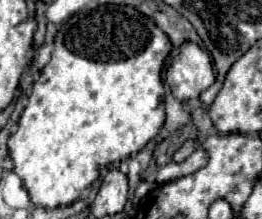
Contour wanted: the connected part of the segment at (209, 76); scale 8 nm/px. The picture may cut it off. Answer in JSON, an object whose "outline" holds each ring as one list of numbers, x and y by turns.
{"outline":[[183,42,175,58,171,58,165,74,167,84,177,100,193,100,215,82,211,56,195,42]]}

